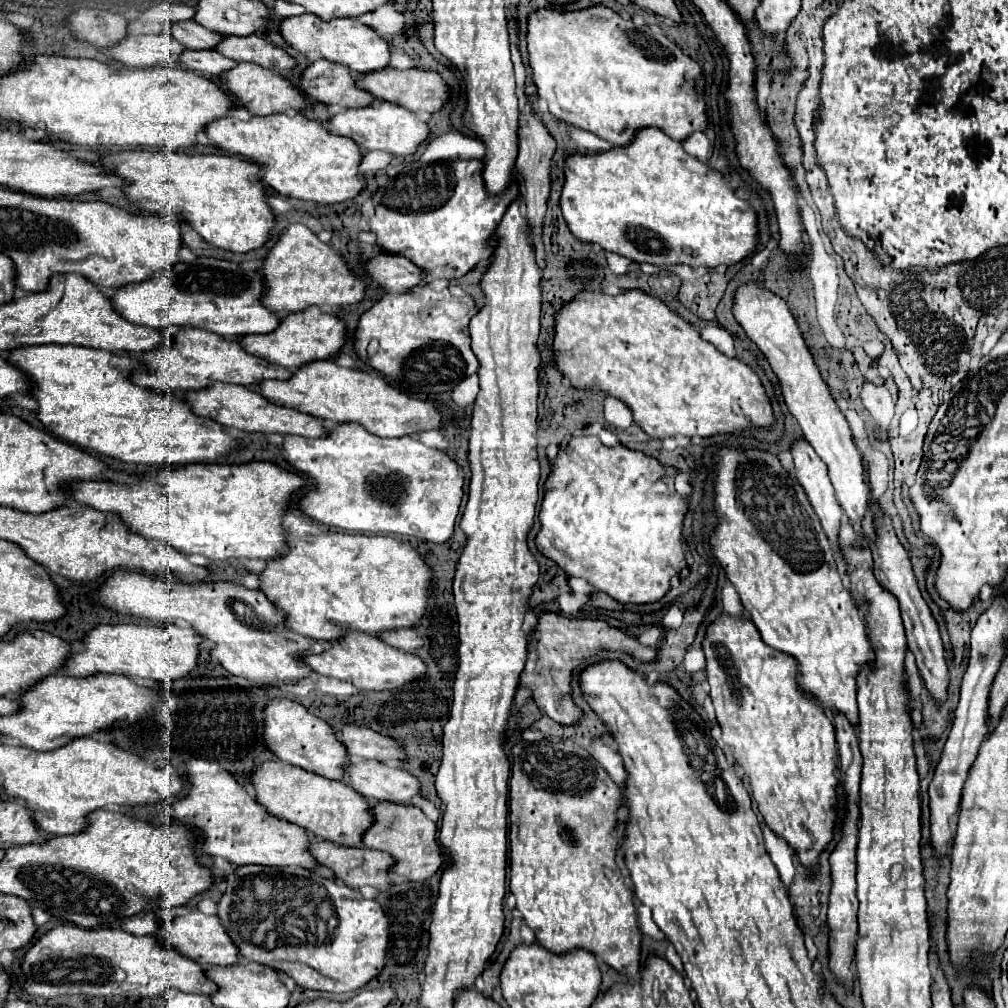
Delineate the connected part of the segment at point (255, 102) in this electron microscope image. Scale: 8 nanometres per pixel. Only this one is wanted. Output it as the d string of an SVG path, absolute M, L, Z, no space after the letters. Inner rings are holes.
M239 62L235 68L227 70L227 74L221 74L221 80L227 88L227 92L239 100L239 104L243 108L247 108L251 114L257 116L267 116L267 114L275 114L275 112L291 112L291 110L301 110L309 104L309 100L287 82L287 78L283 78L281 74L261 68L257 64L249 64L249 62Z

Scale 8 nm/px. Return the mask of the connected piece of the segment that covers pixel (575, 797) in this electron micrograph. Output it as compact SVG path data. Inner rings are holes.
M541 740L541 742L517 742L511 748L511 756L513 756L513 778L509 778L509 838L513 840L513 850L509 852L509 890L513 892L513 896L517 898L517 910L521 912L523 920L527 922L527 926L535 932L537 942L555 952L555 954L563 954L567 950L573 948L585 948L593 954L599 954L607 966L627 974L629 978L633 978L635 982L639 980L639 944L641 944L641 930L637 926L637 912L633 906L633 892L627 888L627 884L623 882L623 876L615 864L615 850L617 850L617 840L611 836L611 830L617 822L617 806L619 806L619 798L621 798L621 788L609 778L609 774L601 768L601 764L587 754L585 748L573 744L573 742L549 742L549 740Z

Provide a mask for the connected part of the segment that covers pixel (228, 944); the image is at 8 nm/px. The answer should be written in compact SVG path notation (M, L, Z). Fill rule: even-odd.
M199 908L189 910L185 916L175 916L167 922L163 922L157 936L163 944L177 950L181 956L187 956L187 958L195 960L201 966L211 966L211 964L227 966L227 964L235 964L239 960L237 958L237 946L227 936L219 918L217 916L207 916Z

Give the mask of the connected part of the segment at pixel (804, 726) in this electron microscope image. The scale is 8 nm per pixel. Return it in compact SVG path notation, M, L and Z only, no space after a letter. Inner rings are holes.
M721 614L707 626L703 652L707 658L709 696L713 700L717 722L723 730L723 742L733 746L735 764L749 776L751 794L759 806L769 828L783 836L789 846L799 854L803 864L817 864L817 856L831 840L835 820L835 730L833 722L825 716L813 698L805 698L797 690L797 662L789 654L781 654L761 642L757 628L745 616Z

